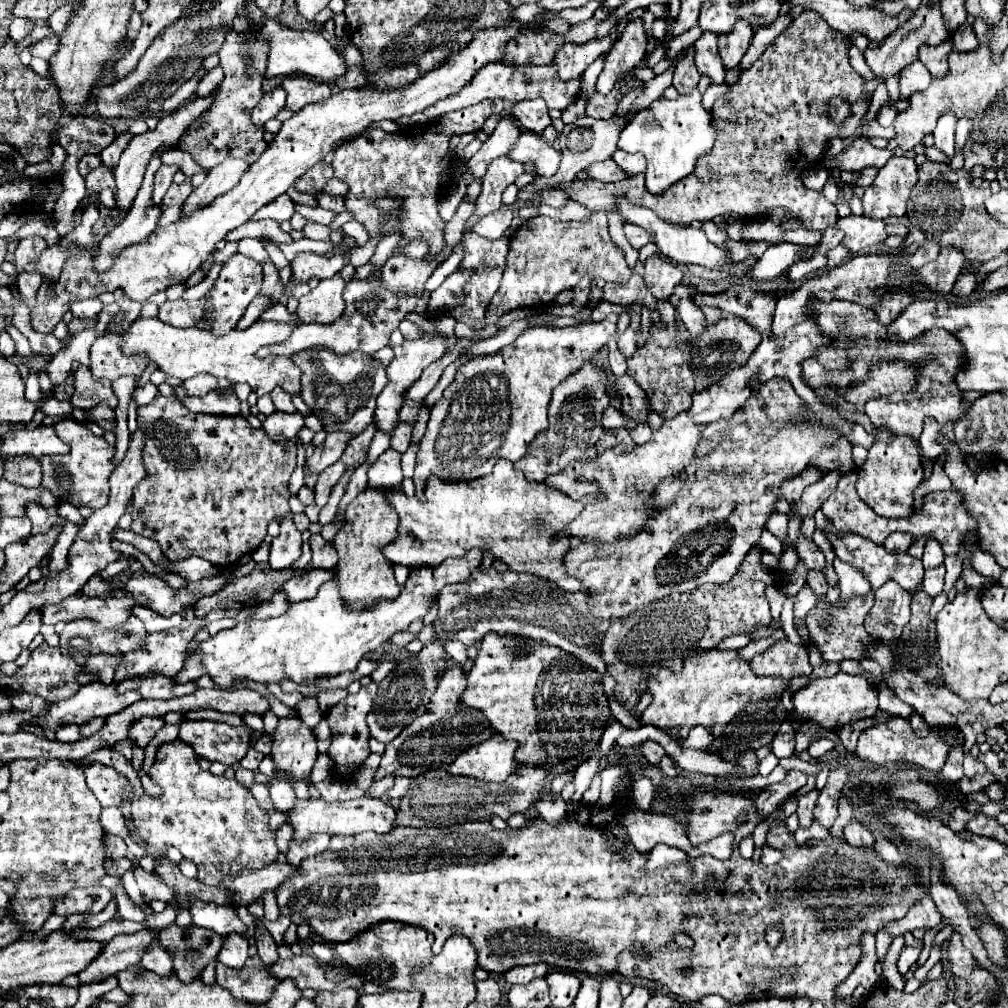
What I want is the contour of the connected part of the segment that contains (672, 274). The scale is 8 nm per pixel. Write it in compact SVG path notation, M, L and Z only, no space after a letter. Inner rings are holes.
M660 256L646 258L644 266L646 266L644 284L660 300L668 300L668 296L684 278L684 270L678 264Z

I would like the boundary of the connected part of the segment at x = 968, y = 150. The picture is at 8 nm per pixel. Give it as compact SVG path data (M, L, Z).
M968 142L964 146L964 160L966 160L966 170L970 170L976 164L984 164L984 166L992 166L992 152L984 146L984 144L976 144L976 142Z

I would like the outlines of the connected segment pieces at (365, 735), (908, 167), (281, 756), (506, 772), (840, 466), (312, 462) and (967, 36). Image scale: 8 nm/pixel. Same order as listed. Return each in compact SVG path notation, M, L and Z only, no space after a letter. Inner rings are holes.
M370 682L368 686L362 686L358 694L344 698L340 704L336 704L334 708L330 708L326 712L326 722L328 722L330 732L332 732L332 742L330 742L330 748L326 750L326 754L334 760L338 778L344 778L344 774L354 774L370 754L370 748L368 748L370 730L366 726L366 716L372 710L372 702L375 698L376 684Z
M890 158L880 168L876 180L866 188L862 198L864 216L872 220L902 218L906 214L906 200L916 182L918 172L912 158Z
M294 716L294 718L280 718L278 728L274 732L274 744L272 744L270 756L274 760L274 770L288 774L288 778L282 778L282 780L286 780L286 782L304 780L312 772L312 766L314 766L316 756L318 756L316 738L314 738L312 730L298 716Z
M488 738L484 744L468 748L450 766L452 776L468 776L486 782L504 782L520 764L514 758L518 744L506 738Z
M840 438L832 448L826 448L812 460L812 466L820 468L822 472L840 472L842 476L848 472L854 472L854 462L852 462L852 444L846 438Z
M334 432L332 436L328 436L324 440L324 444L316 446L312 456L306 458L308 472L310 474L324 472L330 464L334 464L342 456L342 452L346 448L346 442L348 442L348 436L344 436L344 432Z
M954 32L952 42L954 42L954 48L958 52L972 52L972 50L976 50L980 46L974 32Z

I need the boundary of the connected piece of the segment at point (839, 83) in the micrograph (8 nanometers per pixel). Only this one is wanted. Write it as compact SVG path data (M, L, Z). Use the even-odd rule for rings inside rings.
M802 12L768 48L766 52L748 68L740 74L736 86L730 88L730 92L716 100L714 104L714 116L724 118L732 122L738 128L744 128L744 138L740 142L734 142L736 134L730 134L730 156L718 156L718 154L708 154L696 162L694 172L672 184L668 192L662 192L660 196L652 196L646 186L644 186L644 174L634 174L622 182L616 184L604 184L600 180L572 180L566 184L560 184L570 200L582 204L588 210L604 210L604 212L620 212L618 204L620 198L624 196L630 204L634 206L644 206L656 212L658 218L674 224L674 226L688 226L694 220L712 220L714 216L720 214L738 214L740 218L752 220L756 214L770 214L774 208L784 208L786 216L780 220L780 224L798 220L802 228L808 230L826 230L828 226L836 224L836 206L830 204L822 192L810 190L802 184L802 172L822 160L822 150L826 148L828 140L832 138L850 138L858 132L858 126L862 118L866 116L870 108L870 94L864 90L866 78L860 76L848 60L848 46L846 46L846 36L830 28L819 16L814 16L812 12ZM832 98L844 98L850 104L850 116L840 122L832 124L828 118L826 106Z

